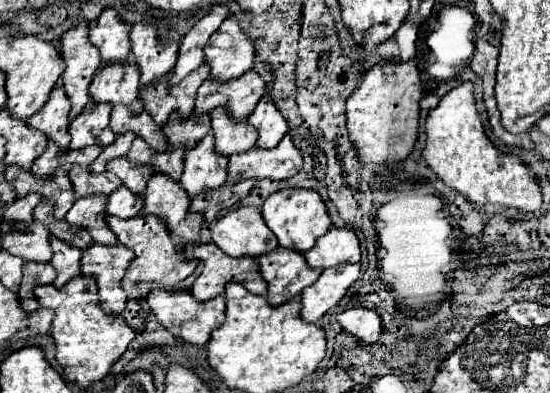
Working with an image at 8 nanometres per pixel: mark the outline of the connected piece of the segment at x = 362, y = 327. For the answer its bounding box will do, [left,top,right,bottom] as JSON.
[338,308,382,344]

